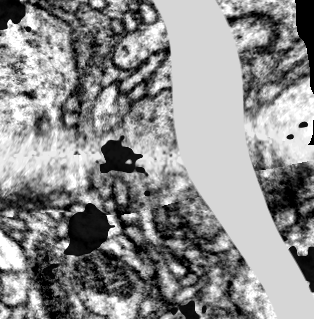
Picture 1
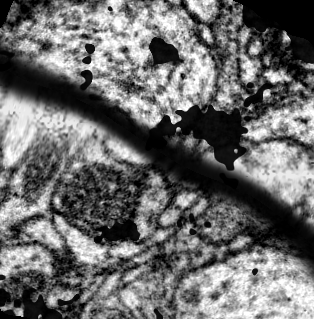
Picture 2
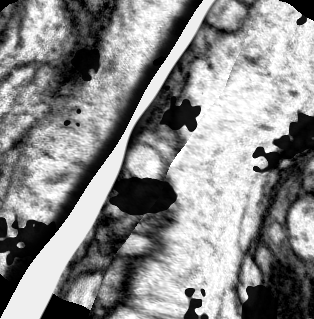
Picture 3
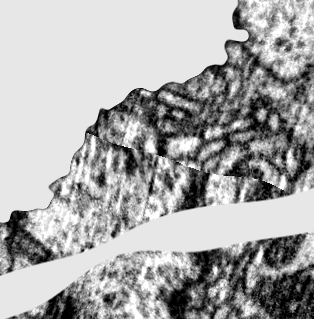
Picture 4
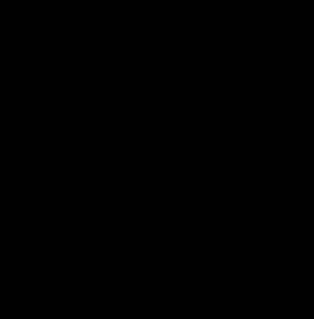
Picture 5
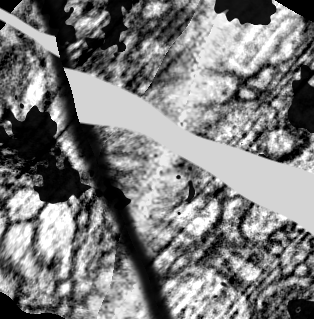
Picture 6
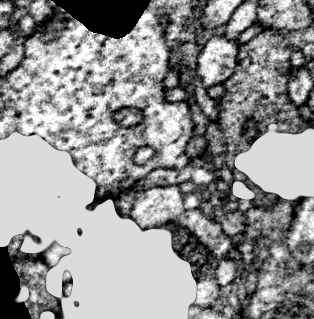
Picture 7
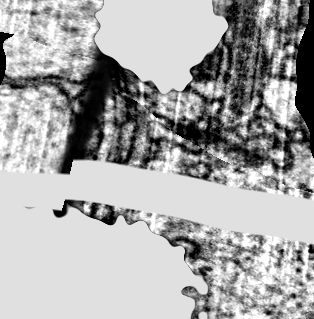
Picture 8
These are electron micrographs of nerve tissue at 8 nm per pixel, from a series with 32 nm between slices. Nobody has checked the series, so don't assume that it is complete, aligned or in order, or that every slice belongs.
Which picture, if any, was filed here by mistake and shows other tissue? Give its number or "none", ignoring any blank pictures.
3

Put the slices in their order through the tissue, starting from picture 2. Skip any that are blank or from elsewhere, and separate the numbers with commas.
2, 7, 8, 1, 4, 6

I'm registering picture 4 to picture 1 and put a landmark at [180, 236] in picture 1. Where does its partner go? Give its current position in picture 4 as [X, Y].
[215, 108]

